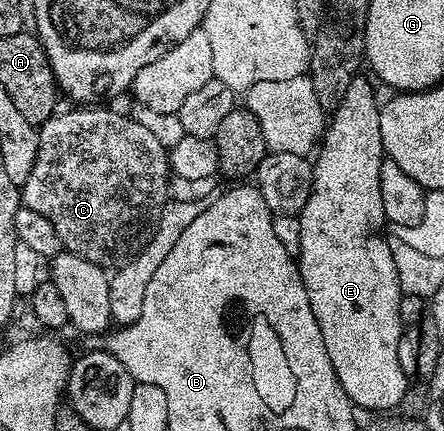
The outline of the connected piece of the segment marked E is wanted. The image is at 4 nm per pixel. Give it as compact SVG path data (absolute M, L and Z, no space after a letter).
M355 76L352 86L348 86L344 98L338 104L337 113L329 117L324 129L316 152L318 161L315 159L312 164L310 196L302 211L297 214L302 249L296 259L304 290L308 290L312 314L316 314L316 322L322 331L324 350L328 350L332 370L336 370L336 378L344 394L348 394L355 409L367 408L374 412L370 414L386 414L397 409L408 387L398 357L402 337L400 302L403 293L389 249L388 236L384 231L387 218L380 194L380 166L384 159L378 113L380 100L374 97L374 88L364 76Z

